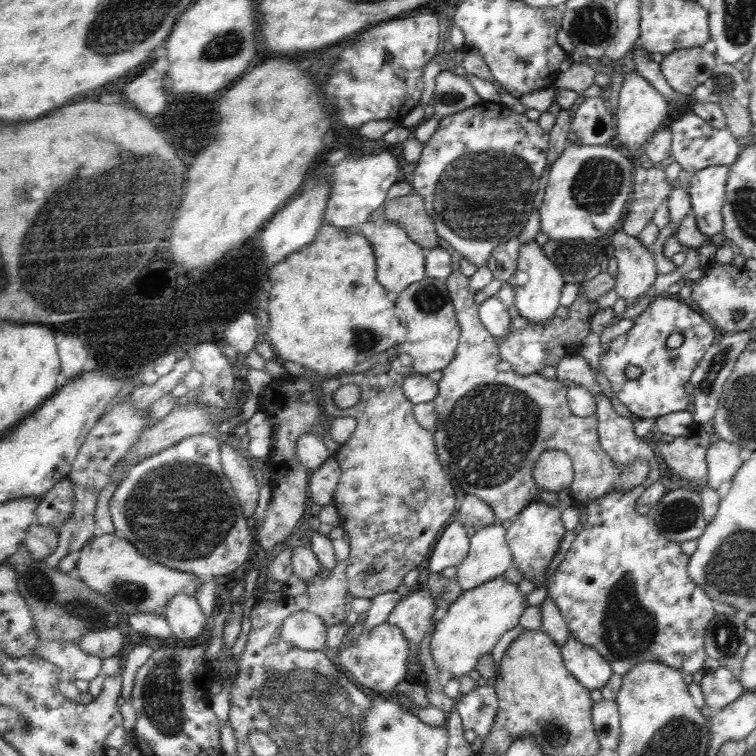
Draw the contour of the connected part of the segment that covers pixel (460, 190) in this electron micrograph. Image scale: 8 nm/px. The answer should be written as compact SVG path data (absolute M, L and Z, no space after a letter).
M484 102L463 112L447 116L426 142L418 169L413 173L414 192L426 198L428 212L437 222L438 232L476 268L485 266L499 244L522 236L530 216L542 204L547 172L549 134L538 121L529 120L527 114L516 113L506 105Z

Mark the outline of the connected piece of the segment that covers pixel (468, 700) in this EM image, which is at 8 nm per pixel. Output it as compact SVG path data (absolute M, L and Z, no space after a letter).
M476 686L468 694L456 700L454 709L463 718L464 728L474 730L482 741L486 741L498 710L498 696L494 686Z

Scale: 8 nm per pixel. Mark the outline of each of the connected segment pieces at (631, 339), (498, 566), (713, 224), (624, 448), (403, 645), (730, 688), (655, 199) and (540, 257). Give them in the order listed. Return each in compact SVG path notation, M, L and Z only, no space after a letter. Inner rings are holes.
M656 294L648 307L636 317L630 330L608 343L605 352L600 356L600 371L610 382L614 398L617 396L620 404L626 406L635 418L656 419L670 412L686 410L686 406L690 404L690 395L685 391L685 384L690 380L692 372L705 356L708 348L712 346L718 333L716 327L691 303ZM673 332L680 332L684 337L681 346L675 349L666 346L666 339ZM628 366L638 366L642 373L636 379L627 378Z
M494 524L477 530L472 537L472 551L458 568L462 589L472 591L498 579L512 566L512 552L506 546L504 524Z
M730 165L710 166L690 176L689 197L698 229L706 236L721 237L724 228L722 208Z
M604 393L594 395L593 398L597 406L597 433L602 450L618 466L628 466L632 462L644 460L648 462L650 471L641 485L628 491L612 489L610 493L587 504L587 522L582 524L582 529L576 534L564 560L546 582L546 592L558 607L570 637L599 652L614 673L623 677L635 664L654 660L676 668L681 673L693 675L697 670L704 668L708 658L703 636L707 625L714 620L713 601L689 578L687 565L690 556L681 552L680 544L660 532L652 513L642 515L636 511L640 495L662 475L663 467L656 448L651 446L649 438L636 437L633 420L618 415Z
M384 624L371 632L364 632L356 642L343 647L339 654L340 664L346 668L360 686L368 688L373 694L396 695L400 682L408 680L412 658L412 641L405 631L396 624Z
M722 666L713 671L706 671L699 684L704 693L706 705L714 711L735 702L744 694L738 677Z
M664 168L633 169L634 191L628 197L626 210L620 222L620 228L626 234L637 237L640 231L653 222L656 210L662 202L667 202L674 183L666 179Z
M535 239L521 244L518 252L518 266L509 283L515 292L513 305L522 314L522 318L530 322L548 322L555 317L554 312L560 306L560 297L565 282L558 268L546 258L546 252L542 252L540 244Z

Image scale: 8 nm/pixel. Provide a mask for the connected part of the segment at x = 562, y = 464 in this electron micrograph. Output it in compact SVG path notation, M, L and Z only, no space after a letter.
M562 450L542 452L534 471L539 490L558 493L573 483L575 472L570 456Z

